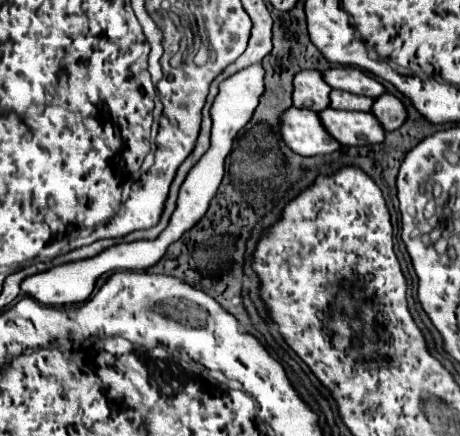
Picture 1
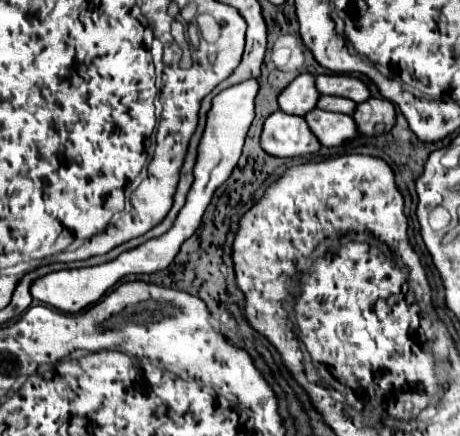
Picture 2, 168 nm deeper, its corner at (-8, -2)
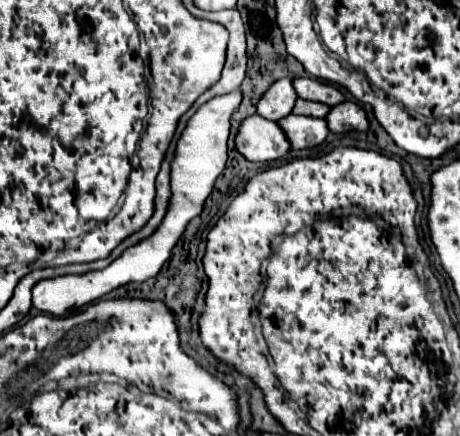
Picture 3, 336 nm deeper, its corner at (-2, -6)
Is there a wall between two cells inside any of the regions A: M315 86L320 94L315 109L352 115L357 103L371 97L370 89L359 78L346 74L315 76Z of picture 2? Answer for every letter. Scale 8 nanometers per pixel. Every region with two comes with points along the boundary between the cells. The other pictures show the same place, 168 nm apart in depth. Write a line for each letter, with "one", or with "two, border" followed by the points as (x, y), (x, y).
A: two, border (320, 95), (328, 94), (347, 97), (356, 103)

